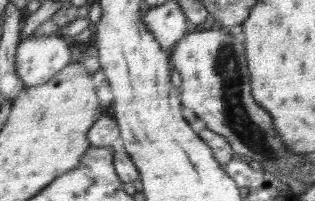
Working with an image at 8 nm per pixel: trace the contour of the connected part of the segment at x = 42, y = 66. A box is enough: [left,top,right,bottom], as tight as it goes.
[17,35,74,87]

